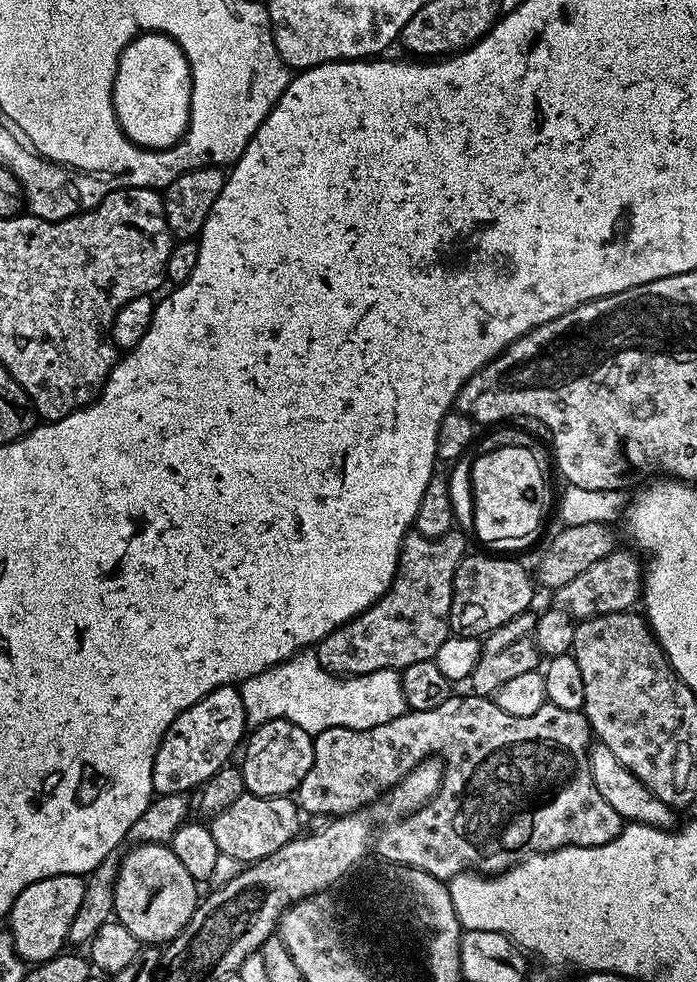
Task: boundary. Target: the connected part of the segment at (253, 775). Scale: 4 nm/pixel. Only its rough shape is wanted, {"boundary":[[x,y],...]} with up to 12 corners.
{"boundary":[[255,725],[242,748],[245,789],[292,796],[314,762],[312,732]]}

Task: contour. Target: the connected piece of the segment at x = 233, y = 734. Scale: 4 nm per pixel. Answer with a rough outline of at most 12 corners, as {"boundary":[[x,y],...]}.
{"boundary":[[227,684],[174,718],[153,793],[191,793],[237,755],[248,727]]}

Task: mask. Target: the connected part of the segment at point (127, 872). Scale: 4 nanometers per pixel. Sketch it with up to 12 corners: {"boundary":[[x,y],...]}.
{"boundary":[[168,844],[127,849],[115,919],[164,946],[198,903]]}

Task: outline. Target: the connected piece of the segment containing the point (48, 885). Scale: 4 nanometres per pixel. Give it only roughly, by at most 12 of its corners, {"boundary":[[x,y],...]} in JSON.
{"boundary":[[84,876],[18,894],[6,928],[32,966],[65,951]]}

